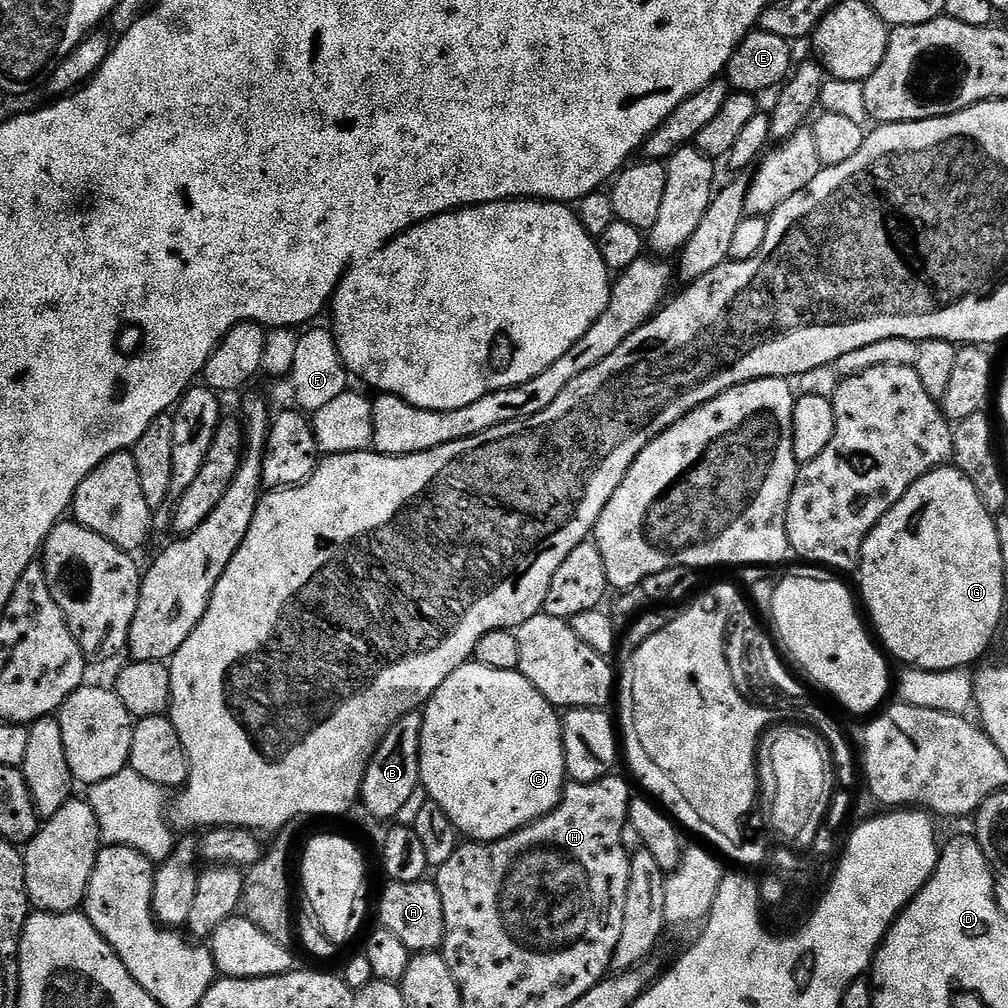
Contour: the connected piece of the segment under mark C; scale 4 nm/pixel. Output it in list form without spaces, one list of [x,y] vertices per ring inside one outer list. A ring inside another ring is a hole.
[[[469,662],[454,670],[442,686],[432,695],[427,704],[423,705],[422,738],[420,739],[420,783],[428,799],[432,800],[442,810],[446,810],[446,818],[454,822],[457,833],[461,837],[472,842],[487,842],[489,840],[501,840],[518,830],[522,830],[527,824],[533,824],[538,818],[550,814],[558,806],[561,794],[566,787],[566,758],[564,757],[564,743],[562,742],[562,716],[552,703],[538,690],[534,690],[532,683],[521,672],[510,670],[490,670],[490,666],[482,666],[475,662]]]

